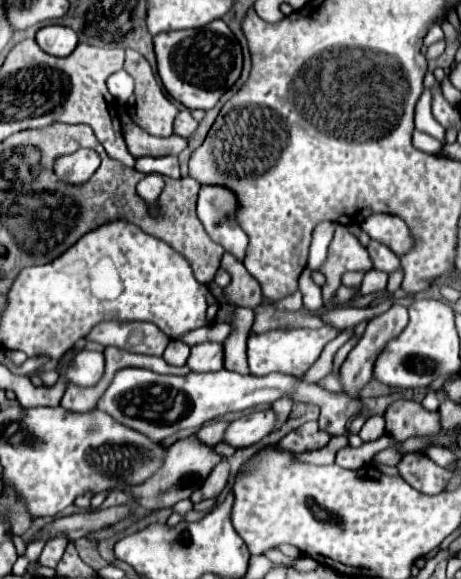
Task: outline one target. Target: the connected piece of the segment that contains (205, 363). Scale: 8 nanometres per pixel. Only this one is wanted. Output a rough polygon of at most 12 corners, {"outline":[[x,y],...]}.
{"outline":[[222,344],[192,346],[186,366],[192,372],[222,368]]}

